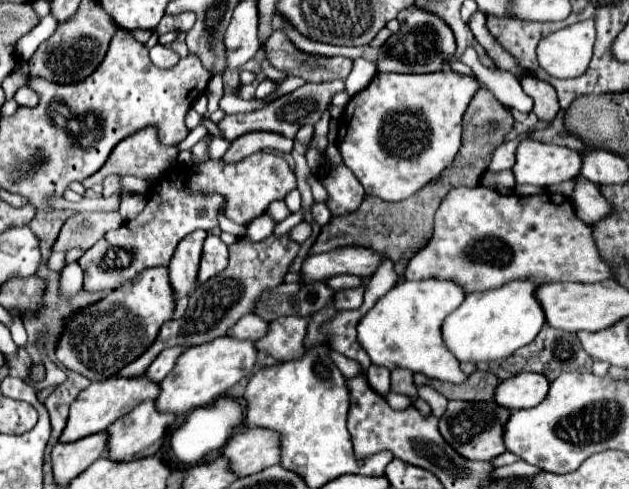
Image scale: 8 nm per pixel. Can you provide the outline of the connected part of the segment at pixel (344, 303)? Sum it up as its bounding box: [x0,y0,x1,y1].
[335,285,365,311]

